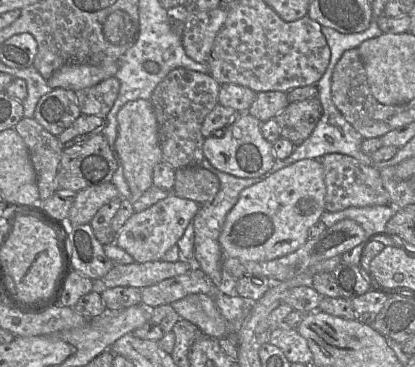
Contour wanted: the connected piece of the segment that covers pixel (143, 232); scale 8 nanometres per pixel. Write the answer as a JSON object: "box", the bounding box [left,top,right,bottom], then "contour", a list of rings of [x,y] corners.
{"box":[115,193,200,263],"contour":[[[170,193],[151,207],[141,212],[134,212],[116,235],[115,243],[137,263],[161,260],[163,255],[183,236],[199,208],[200,205],[197,202]]]}

